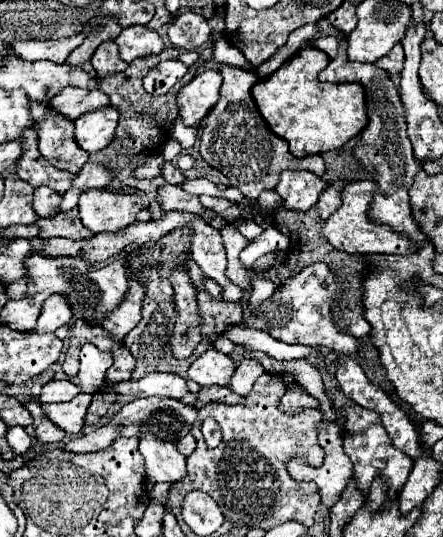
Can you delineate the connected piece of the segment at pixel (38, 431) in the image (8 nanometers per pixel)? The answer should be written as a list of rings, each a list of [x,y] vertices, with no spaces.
[[[28,402],[26,404],[26,408],[28,408],[28,412],[32,414],[32,418],[34,418],[34,434],[36,434],[36,440],[40,442],[40,444],[58,444],[58,442],[62,442],[64,440],[64,432],[60,430],[60,428],[56,428],[56,424],[52,424],[46,416],[44,416],[44,412],[40,410],[40,402]]]

